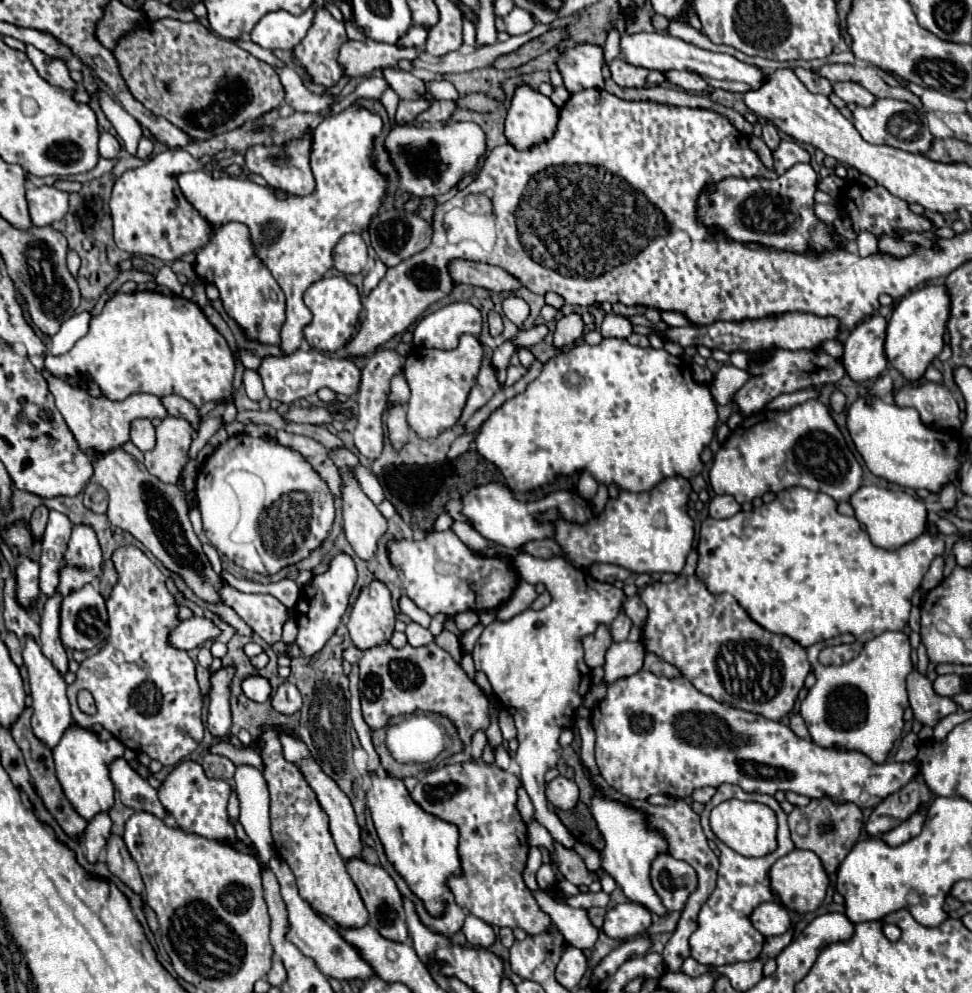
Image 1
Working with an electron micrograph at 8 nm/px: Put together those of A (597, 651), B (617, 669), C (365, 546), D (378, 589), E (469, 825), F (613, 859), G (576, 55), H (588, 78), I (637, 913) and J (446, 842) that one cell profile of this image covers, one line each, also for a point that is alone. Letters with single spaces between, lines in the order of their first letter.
A
B
C
D
E
F
G H
I
J

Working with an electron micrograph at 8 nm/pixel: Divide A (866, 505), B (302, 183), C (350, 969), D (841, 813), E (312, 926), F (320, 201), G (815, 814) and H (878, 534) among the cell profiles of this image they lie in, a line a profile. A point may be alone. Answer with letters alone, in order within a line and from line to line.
A H
B
C E
D G
F

